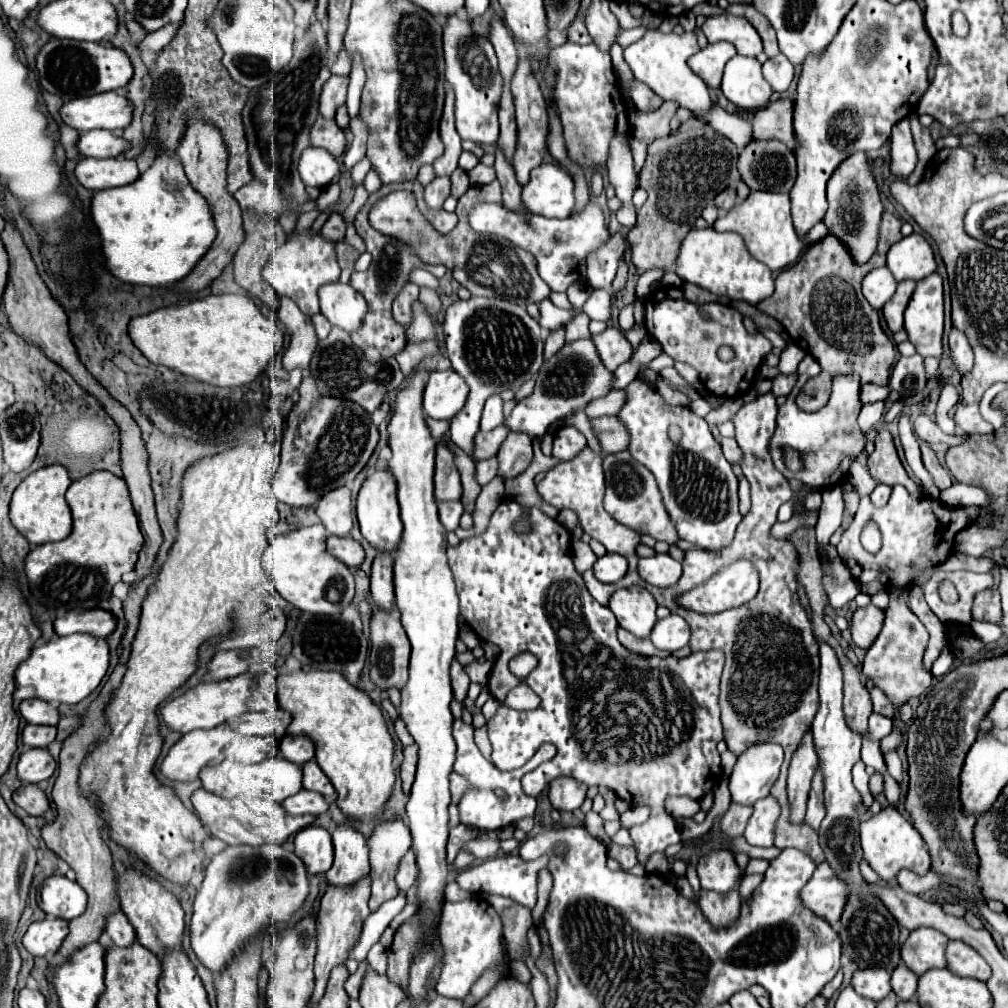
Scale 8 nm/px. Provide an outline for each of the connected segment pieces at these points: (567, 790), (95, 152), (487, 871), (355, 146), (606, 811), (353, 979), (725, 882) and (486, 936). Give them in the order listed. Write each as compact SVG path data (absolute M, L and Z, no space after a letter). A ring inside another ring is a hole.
M560 777L550 783L548 797L550 797L550 803L554 809L574 811L586 799L586 785L580 785L578 781L574 781L570 777Z
M88 131L82 133L76 141L76 151L82 157L118 157L128 149L128 143L112 131Z
M508 853L508 855L492 857L474 867L464 869L462 873L458 873L456 881L466 881L464 889L468 889L468 891L500 893L504 897L512 897L512 901L518 901L520 905L524 905L528 909L534 909L534 905L536 905L536 875L546 863L548 863L546 857L540 857L540 861L522 861L518 855Z
M356 117L350 123L350 131L354 133L354 141L352 141L352 145L346 149L346 153L342 157L342 165L344 165L346 171L352 171L352 167L366 155L366 149L364 149L364 125L360 125L360 117Z
M600 789L600 793L606 793L606 807L600 811L602 821L616 821L620 817L620 813L614 807L614 797L616 795L612 791L606 791L606 789Z
M367 960L359 963L357 971L354 974L351 974L345 982L344 988L351 999L358 999L362 979L364 978L368 966L369 963Z
M712 851L704 855L698 861L696 869L698 869L702 889L718 891L720 895L726 895L728 891L732 891L742 873L730 851Z
M464 899L458 903L444 905L444 945L448 945L448 969L440 973L436 983L436 993L444 997L464 999L470 987L488 971L500 967L500 959L504 957L504 931L502 921L492 905L484 899Z

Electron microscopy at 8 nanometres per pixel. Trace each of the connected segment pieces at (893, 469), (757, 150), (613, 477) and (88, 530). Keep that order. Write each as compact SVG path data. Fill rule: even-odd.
M882 429L878 431L876 435L876 441L874 441L876 449L872 455L868 455L868 469L870 469L870 475L878 481L878 483L884 483L884 485L904 485L912 497L920 499L922 497L922 491L918 489L918 485L906 475L898 455L896 455L896 447L892 443L892 435Z
M750 141L740 151L738 173L752 191L790 193L796 179L796 159L780 141Z
M628 451L606 455L604 457L604 473L606 473L606 497L604 509L622 525L652 535L656 541L666 541L674 545L678 541L676 529L662 505L662 497L656 485L656 479L648 469L644 469L638 461L632 461Z
M96 471L74 481L66 493L66 501L72 509L72 533L64 541L34 547L24 559L30 593L40 601L46 599L46 607L58 613L104 607L112 587L124 573L134 569L144 545L126 481L110 471Z

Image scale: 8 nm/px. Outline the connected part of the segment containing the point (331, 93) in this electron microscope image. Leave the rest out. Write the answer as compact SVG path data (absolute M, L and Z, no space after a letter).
M332 75L322 87L318 115L324 119L334 119L336 109L346 103L346 89L348 89L348 77Z

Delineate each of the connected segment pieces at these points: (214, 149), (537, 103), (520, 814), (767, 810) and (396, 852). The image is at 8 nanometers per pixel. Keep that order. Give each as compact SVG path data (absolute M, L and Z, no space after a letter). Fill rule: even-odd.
M190 121L186 127L186 133L180 141L180 147L176 149L176 157L180 159L184 173L190 179L192 187L208 201L212 217L214 217L214 225L218 229L218 235L216 235L212 247L208 249L208 253L198 261L198 265L192 269L192 273L188 277L184 277L182 281L178 281L174 285L174 291L178 295L184 295L184 293L202 291L222 273L222 269L232 261L238 245L244 241L244 229L242 229L242 211L236 205L236 199L232 195L228 195L228 191L226 191L226 145L222 143L220 131L202 121Z
M518 59L516 67L516 77L512 79L512 95L514 95L514 105L516 105L516 123L518 123L518 143L516 143L516 153L514 153L514 173L516 181L520 187L524 187L530 179L530 171L538 167L548 153L548 133L550 133L550 117L548 117L548 107L544 101L544 95L540 91L540 85L532 73L528 73L528 65Z
M456 719L454 721L454 739L458 743L458 753L456 753L456 763L454 763L454 771L462 777L468 779L470 783L470 791L464 793L464 797L460 799L458 803L458 809L460 809L460 823L462 825L468 825L468 827L476 827L479 830L496 831L496 829L502 829L506 825L512 825L514 821L518 819L524 819L524 817L532 817L534 815L534 809L536 809L536 799L534 797L528 797L522 790L520 781L524 773L536 769L538 765L550 761L554 755L556 755L556 747L546 743L542 745L534 757L520 769L516 771L508 771L508 773L502 773L498 771L488 759L482 757L478 745L474 743L474 727L472 725L466 725L462 719ZM496 787L510 787L508 793L508 801L501 801L496 797Z
M766 797L754 803L754 813L748 821L748 843L758 847L772 847L774 843L774 821L778 819L780 807L774 797Z
M400 817L384 821L374 827L368 847L370 847L370 877L372 877L372 897L370 911L376 911L384 901L398 895L394 873L400 857L410 849L410 831Z

